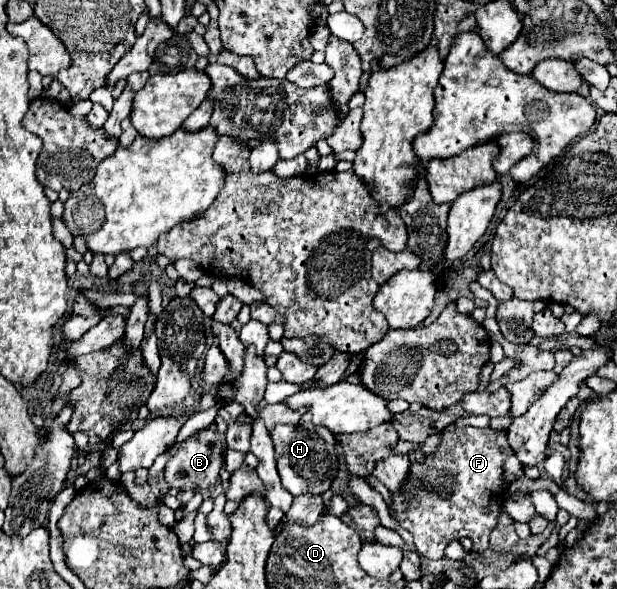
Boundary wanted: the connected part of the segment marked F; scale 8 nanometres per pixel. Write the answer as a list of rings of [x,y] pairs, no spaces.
[[[450,424],[444,429],[440,449],[426,459],[426,469],[418,463],[412,463],[410,481],[404,493],[394,493],[394,517],[398,523],[414,535],[416,551],[428,559],[440,559],[446,545],[454,539],[470,537],[474,541],[472,551],[486,551],[488,549],[488,535],[494,531],[498,523],[498,515],[502,511],[500,505],[490,505],[492,497],[504,495],[504,461],[514,455],[506,431],[494,431],[490,427],[474,428],[466,426],[464,429]]]

